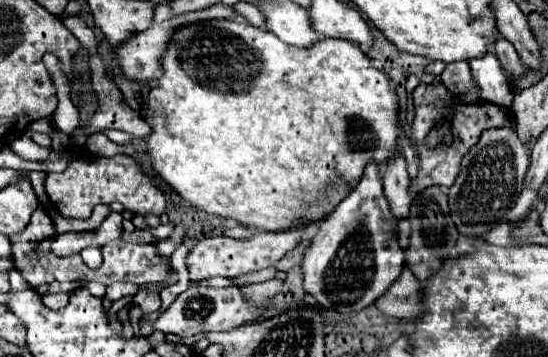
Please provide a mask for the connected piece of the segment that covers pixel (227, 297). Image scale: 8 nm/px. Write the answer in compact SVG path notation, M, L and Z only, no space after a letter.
M190 285L184 293L180 293L174 299L174 303L166 311L160 313L160 317L154 325L142 329L142 335L150 335L152 331L162 331L162 333L174 333L180 337L192 337L192 335L208 333L208 331L228 331L232 327L238 327L246 321L260 317L266 307L268 307L268 303L264 303L262 307L254 307L254 305L244 303L238 287L234 287L234 285L222 287L222 289Z

